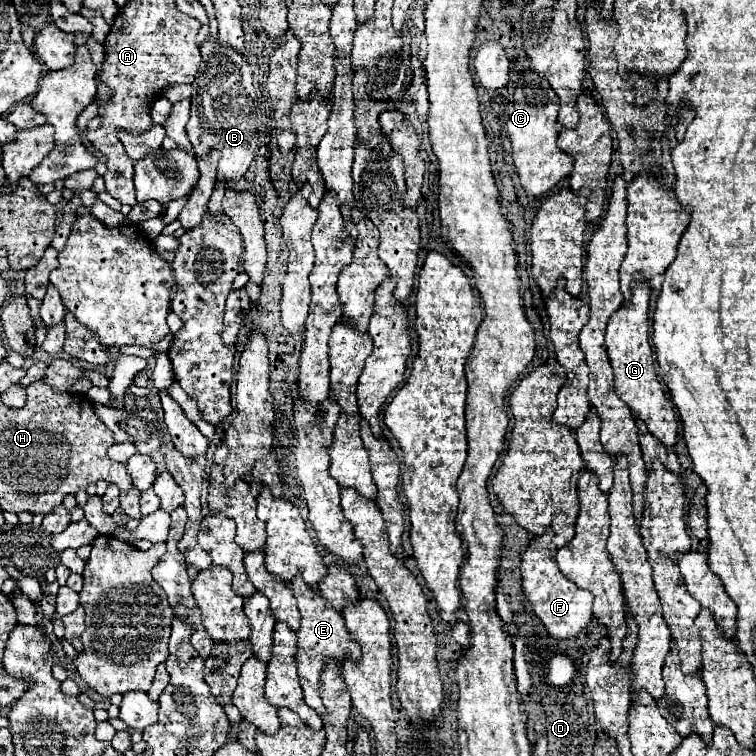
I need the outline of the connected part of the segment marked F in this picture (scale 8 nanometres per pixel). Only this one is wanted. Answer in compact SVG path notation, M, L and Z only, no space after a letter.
M548 527L548 531L542 537L534 537L528 545L528 549L522 555L520 573L522 573L522 595L536 613L536 617L542 621L542 625L548 629L550 637L554 639L572 639L576 637L592 619L592 601L594 595L590 591L578 589L570 579L562 575L562 571L556 565L556 547L552 543L554 531Z

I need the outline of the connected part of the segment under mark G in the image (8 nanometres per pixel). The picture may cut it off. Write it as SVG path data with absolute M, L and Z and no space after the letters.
M636 283L632 287L632 301L622 305L608 323L606 329L606 349L608 359L614 369L614 389L618 397L632 409L634 417L644 421L648 431L662 441L668 449L676 445L678 439L678 419L672 407L672 401L666 395L666 385L656 373L656 359L648 339L648 299L650 299L650 285Z

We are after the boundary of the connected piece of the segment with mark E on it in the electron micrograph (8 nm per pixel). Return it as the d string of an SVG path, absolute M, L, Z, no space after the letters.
M296 575L296 579L292 579L292 591L294 597L298 601L298 609L302 615L302 625L298 635L298 653L296 653L296 665L298 665L298 677L300 677L300 685L304 689L304 701L308 707L312 707L318 715L324 715L324 703L320 697L320 673L326 667L326 659L332 659L336 663L342 663L346 659L352 659L356 663L356 659L360 659L362 651L360 647L356 647L356 641L352 641L352 637L348 635L348 629L344 627L344 619L340 613L336 613L322 597L318 591L312 591L304 579L300 579L300 575Z

